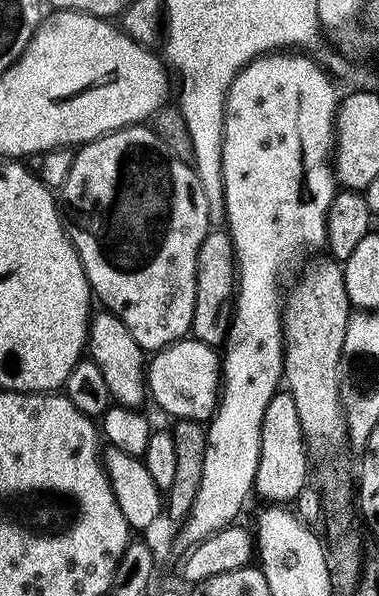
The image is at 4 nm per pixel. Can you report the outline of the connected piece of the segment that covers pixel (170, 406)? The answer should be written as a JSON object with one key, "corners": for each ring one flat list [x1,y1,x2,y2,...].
{"corners":[[193,338,178,340,153,353,145,365,149,399,178,420,206,422,218,408,220,395,220,356,211,345]]}

